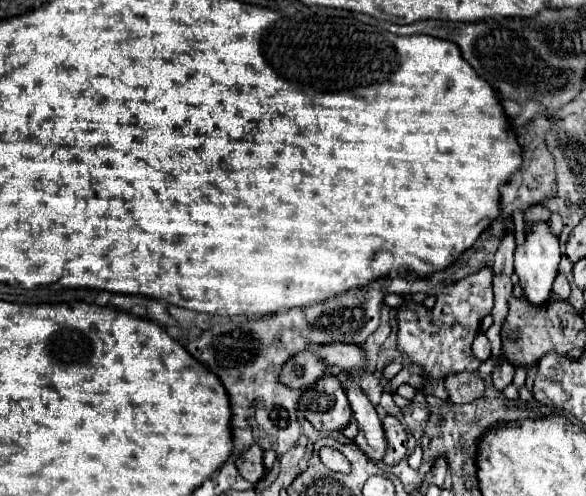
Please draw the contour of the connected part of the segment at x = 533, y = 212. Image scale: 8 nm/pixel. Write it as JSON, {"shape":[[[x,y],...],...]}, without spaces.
{"shape":[[[534,205],[524,212],[525,225],[529,227],[535,221],[549,221],[551,212],[540,205]]]}

